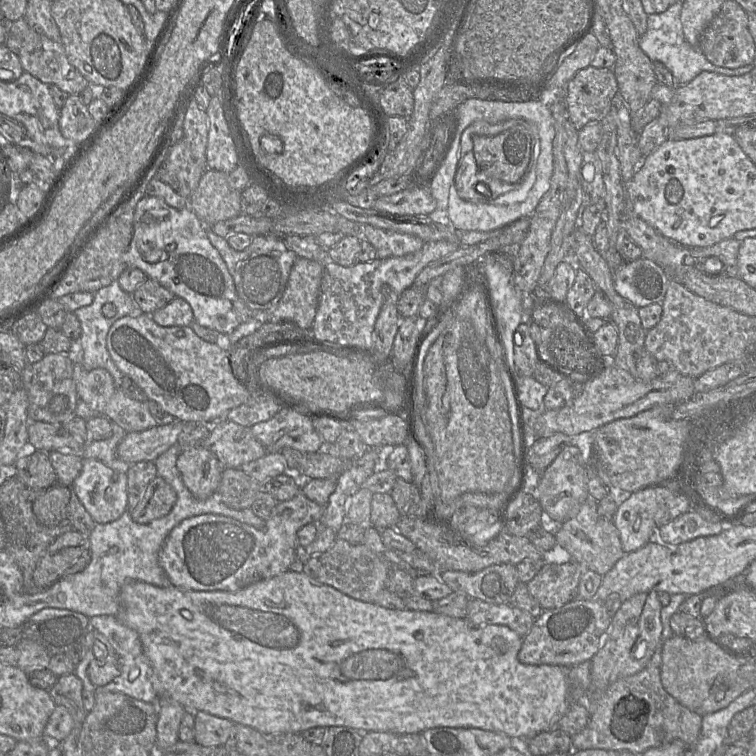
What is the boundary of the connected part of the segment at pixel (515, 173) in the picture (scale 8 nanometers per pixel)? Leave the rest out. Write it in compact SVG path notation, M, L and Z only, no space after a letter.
M521 119L524 123L518 123L515 126L501 132L495 136L475 136L473 138L473 154L478 169L487 177L499 180L508 184L518 184L527 171L532 149L531 122Z

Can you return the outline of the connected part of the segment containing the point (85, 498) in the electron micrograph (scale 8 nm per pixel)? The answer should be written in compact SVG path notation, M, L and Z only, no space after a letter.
M86 458L73 482L74 491L96 523L110 523L128 510L127 474L111 469L97 459Z

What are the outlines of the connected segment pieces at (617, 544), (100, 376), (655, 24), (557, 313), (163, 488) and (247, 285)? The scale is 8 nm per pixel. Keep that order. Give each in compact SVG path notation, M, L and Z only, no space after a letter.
M589 498L574 517L554 528L554 533L557 544L570 554L570 562L576 563L582 569L593 570L603 577L625 552L622 549L618 530L611 519L599 514L597 502Z
M74 364L73 379L78 398L85 402L92 410L105 416L119 425L126 433L141 432L156 426L162 426L160 419L156 419L148 410L147 403L128 397L115 386L111 374L102 368L86 370L81 364Z
M682 1L671 5L660 14L651 14L647 18L647 31L639 37L639 45L652 62L661 62L673 75L676 86L691 82L702 72L715 72L728 76L744 75L754 69L754 63L739 68L725 68L712 64L699 47L692 46L685 39L681 25Z
M537 302L531 312L531 319L542 331L541 343L537 345L540 361L552 366L571 381L585 383L597 376L607 365L613 364L613 357L603 357L596 345L589 342L584 331L565 311L551 302Z
M157 476L148 485L139 504L129 512L135 522L147 524L170 513L176 500L177 493L174 488Z
M209 228L207 236L226 263L239 298L252 309L274 308L283 295L290 271L298 258L282 242L280 237L286 236L253 236L251 244L244 251L232 249L226 238L216 235Z

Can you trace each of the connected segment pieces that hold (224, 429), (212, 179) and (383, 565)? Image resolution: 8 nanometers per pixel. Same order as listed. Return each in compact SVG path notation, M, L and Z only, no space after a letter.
M218 420L211 426L211 434L203 445L216 455L224 468L239 468L242 465L264 457L268 452L254 437L250 427L230 420Z
M207 169L188 201L200 221L206 226L234 218L241 212L241 192L228 184L228 174Z
M337 539L333 546L325 552L310 557L302 566L302 571L315 581L332 586L354 599L372 603L376 595L386 588L386 581L390 570L391 567L388 563L364 544L351 544L342 539Z

